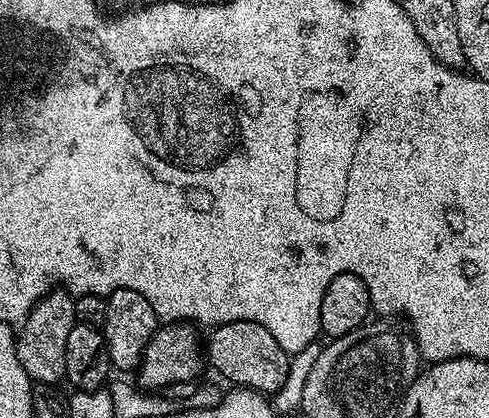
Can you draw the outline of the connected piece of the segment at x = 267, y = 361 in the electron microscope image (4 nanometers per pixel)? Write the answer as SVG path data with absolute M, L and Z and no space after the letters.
M235 320L218 325L209 342L205 344L205 358L222 375L224 381L232 385L246 387L264 394L274 394L287 380L290 353L282 350L273 334L257 322Z

